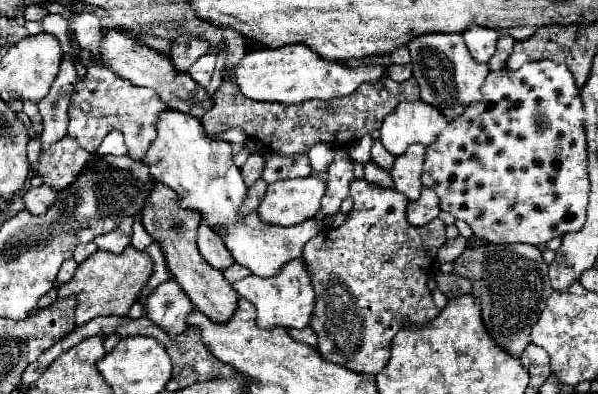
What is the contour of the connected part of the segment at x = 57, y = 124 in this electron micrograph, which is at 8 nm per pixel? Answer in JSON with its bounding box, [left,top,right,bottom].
[39,55,77,149]

